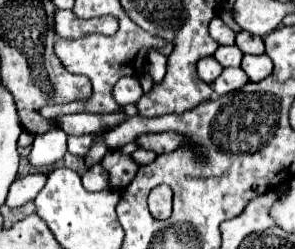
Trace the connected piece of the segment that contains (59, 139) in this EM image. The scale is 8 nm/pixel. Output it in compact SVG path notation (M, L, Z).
M50 129L42 135L36 135L30 153L31 166L39 168L59 162L67 152L67 138L62 129Z

